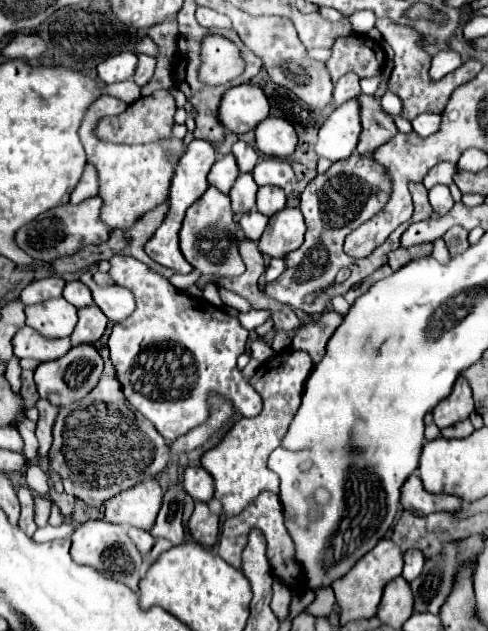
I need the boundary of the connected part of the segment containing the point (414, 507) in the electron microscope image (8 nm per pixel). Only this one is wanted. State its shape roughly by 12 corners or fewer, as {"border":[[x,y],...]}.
{"border":[[412,474],[402,486],[404,510],[426,516],[432,512],[456,512],[458,496],[430,494]]}

